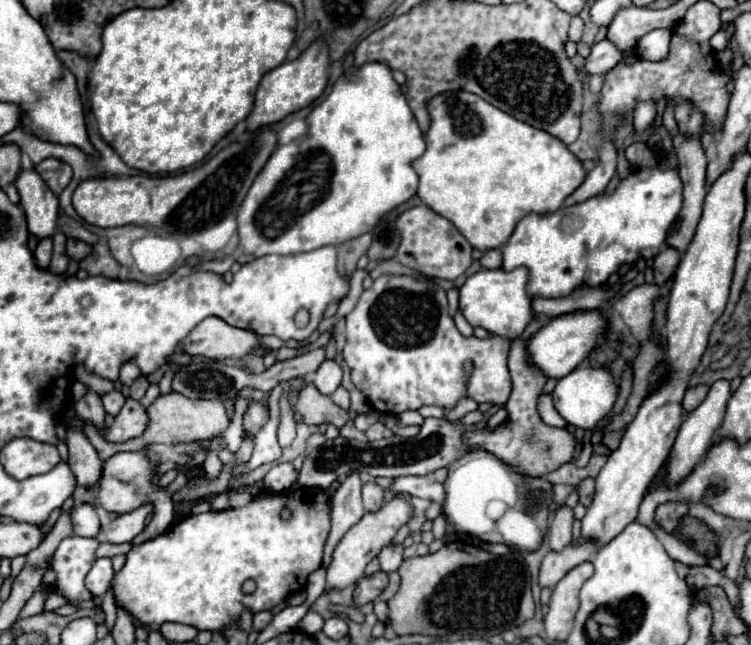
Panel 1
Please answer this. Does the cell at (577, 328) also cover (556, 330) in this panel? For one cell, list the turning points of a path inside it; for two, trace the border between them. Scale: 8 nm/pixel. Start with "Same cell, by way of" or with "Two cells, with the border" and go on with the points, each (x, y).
Same cell, by way of (566, 328)

